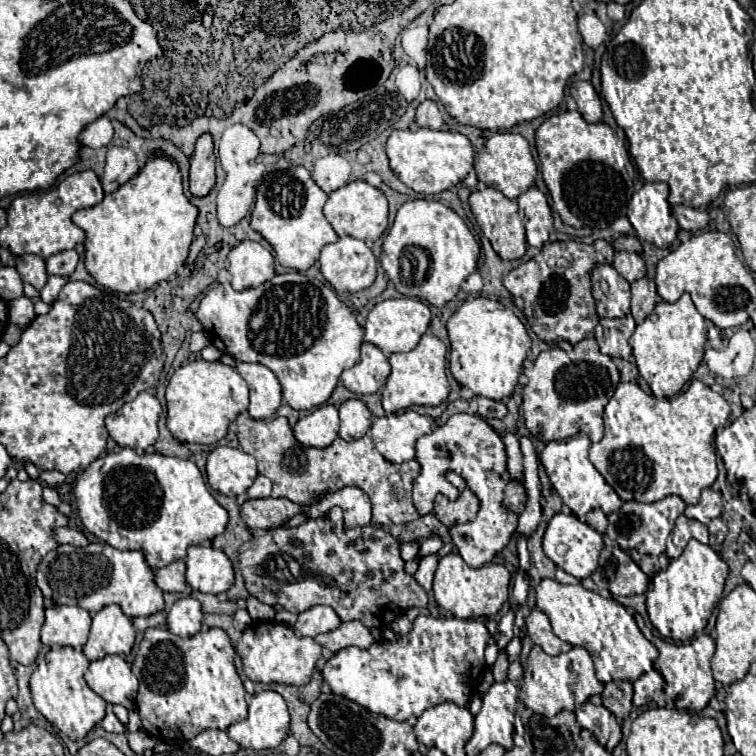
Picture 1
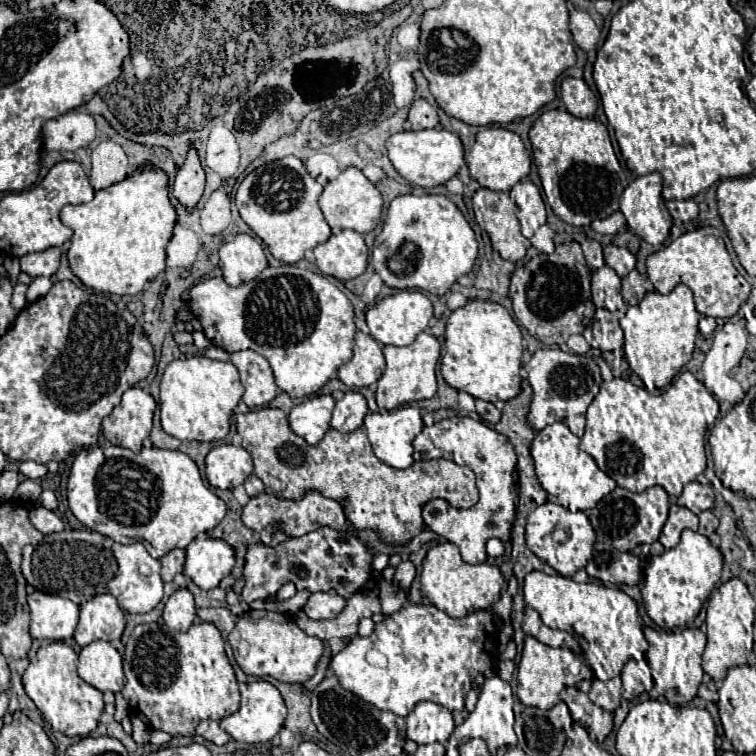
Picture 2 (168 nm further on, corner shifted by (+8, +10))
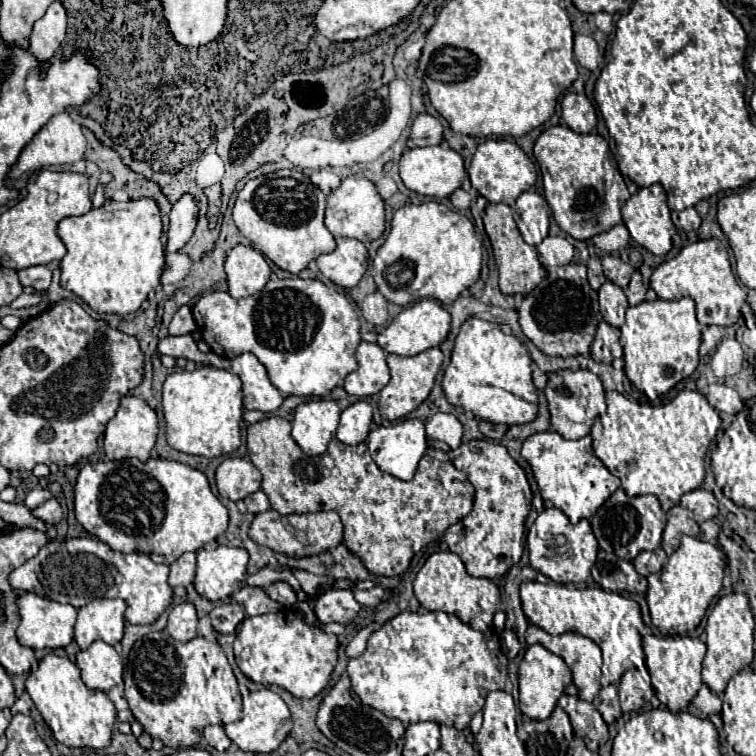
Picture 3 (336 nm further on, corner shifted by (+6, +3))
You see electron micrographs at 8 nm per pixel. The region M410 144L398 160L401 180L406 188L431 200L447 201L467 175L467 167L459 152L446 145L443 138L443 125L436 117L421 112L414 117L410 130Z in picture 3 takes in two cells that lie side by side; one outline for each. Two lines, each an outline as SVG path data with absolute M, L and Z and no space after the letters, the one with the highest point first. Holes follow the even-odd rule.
M421 112L414 117L410 131L409 141L414 147L436 146L444 142L443 125L440 120L427 112Z
M445 142L436 146L411 146L409 145L398 160L398 169L401 180L406 188L422 197L431 200L447 201L467 175L467 167L459 152L452 150Z

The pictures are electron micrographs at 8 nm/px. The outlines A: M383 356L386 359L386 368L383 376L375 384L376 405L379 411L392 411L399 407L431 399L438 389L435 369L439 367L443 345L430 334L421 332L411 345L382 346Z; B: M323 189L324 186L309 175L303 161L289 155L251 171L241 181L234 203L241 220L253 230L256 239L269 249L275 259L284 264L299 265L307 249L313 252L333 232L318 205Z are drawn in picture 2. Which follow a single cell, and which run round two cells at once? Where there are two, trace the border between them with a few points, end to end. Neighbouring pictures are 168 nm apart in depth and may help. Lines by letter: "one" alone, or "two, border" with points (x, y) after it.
A: one
B: one

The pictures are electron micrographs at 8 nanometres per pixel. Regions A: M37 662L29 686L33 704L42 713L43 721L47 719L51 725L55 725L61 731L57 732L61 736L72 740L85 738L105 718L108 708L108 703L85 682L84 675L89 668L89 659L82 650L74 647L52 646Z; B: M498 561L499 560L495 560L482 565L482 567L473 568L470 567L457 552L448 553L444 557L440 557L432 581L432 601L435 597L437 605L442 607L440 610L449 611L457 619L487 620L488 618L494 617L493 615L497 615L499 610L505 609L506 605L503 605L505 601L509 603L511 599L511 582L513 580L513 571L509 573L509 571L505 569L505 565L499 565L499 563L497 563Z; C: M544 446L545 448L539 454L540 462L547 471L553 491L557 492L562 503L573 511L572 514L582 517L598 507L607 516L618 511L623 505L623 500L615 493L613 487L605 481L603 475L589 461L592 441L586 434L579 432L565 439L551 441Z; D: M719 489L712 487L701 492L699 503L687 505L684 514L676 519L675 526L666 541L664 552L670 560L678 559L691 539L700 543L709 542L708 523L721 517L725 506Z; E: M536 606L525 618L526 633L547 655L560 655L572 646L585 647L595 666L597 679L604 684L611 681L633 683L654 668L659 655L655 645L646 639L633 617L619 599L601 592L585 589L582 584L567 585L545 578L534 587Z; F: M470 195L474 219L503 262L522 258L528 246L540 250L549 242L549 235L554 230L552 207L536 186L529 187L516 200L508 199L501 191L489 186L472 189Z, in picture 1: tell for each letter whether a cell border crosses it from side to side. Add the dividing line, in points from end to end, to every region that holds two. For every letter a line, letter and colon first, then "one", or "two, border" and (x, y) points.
A: one
B: one
C: one
D: two, border (683, 514), (703, 522), (707, 526)
E: two, border (536, 605), (548, 619), (552, 630), (562, 640), (572, 645)
F: two, border (516, 199), (516, 206), (521, 217), (528, 245)

